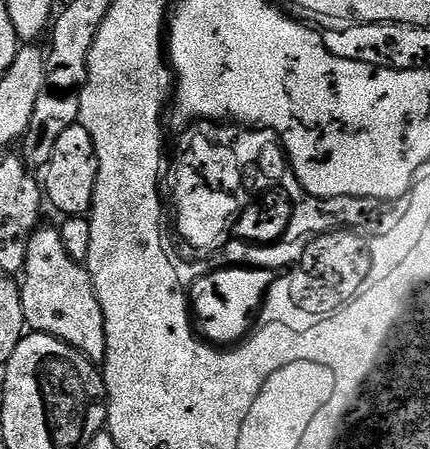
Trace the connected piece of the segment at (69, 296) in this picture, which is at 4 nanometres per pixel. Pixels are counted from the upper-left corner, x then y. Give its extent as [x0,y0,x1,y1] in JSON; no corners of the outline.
[19,225,106,365]

